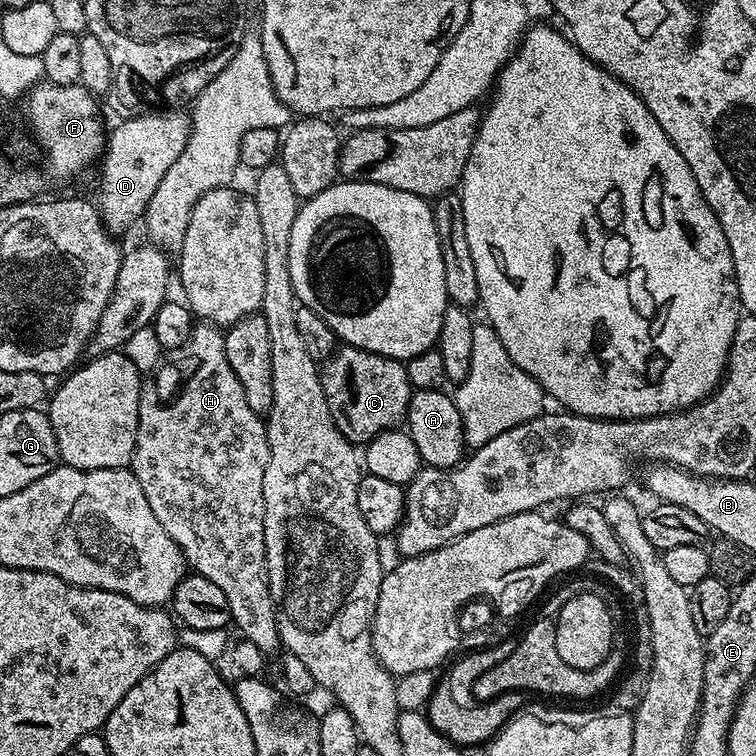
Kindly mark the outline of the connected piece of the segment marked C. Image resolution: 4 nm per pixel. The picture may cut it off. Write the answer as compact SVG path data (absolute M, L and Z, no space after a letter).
M340 346L323 365L322 379L329 405L339 413L342 420L344 415L343 423L346 428L348 423L347 431L357 445L367 444L380 432L399 429L407 421L414 389L408 381L407 367L401 361L361 348Z

